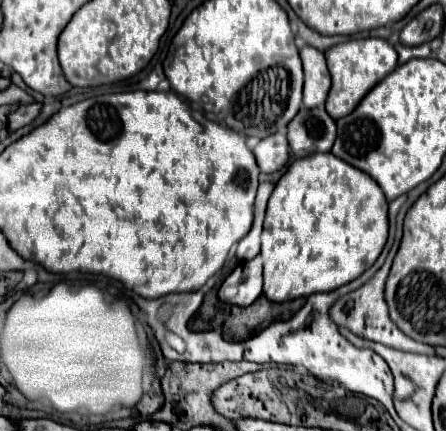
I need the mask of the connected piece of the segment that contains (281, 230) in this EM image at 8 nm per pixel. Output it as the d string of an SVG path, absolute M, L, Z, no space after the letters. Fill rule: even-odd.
M314 153L296 159L280 177L266 209L262 231L264 257L264 295L268 301L282 303L312 293L334 291L358 279L372 267L388 241L388 201L370 175L354 169L332 153Z

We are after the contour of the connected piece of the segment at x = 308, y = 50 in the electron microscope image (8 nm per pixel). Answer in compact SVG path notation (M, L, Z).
M304 47L300 49L300 57L304 63L304 105L314 109L314 107L322 107L326 103L330 85L332 85L332 77L330 71L326 67L326 57L324 53L320 53L314 47Z

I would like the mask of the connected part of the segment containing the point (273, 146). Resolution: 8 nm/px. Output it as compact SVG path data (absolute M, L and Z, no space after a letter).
M274 133L258 143L254 149L254 157L258 161L258 167L262 173L270 175L286 167L286 161L290 159L290 145L286 141L284 133Z

